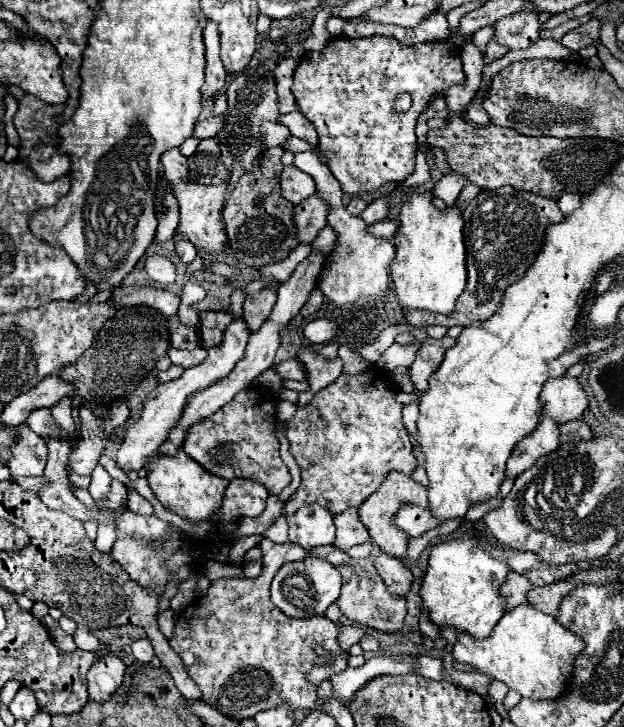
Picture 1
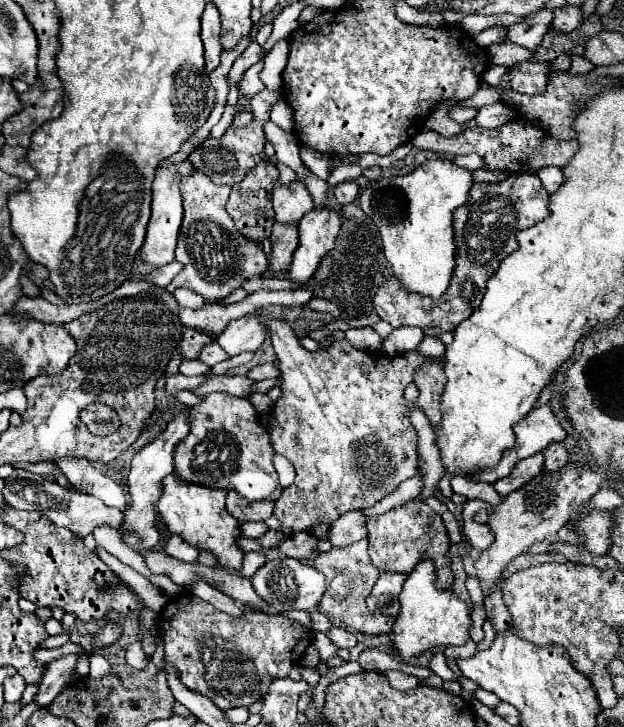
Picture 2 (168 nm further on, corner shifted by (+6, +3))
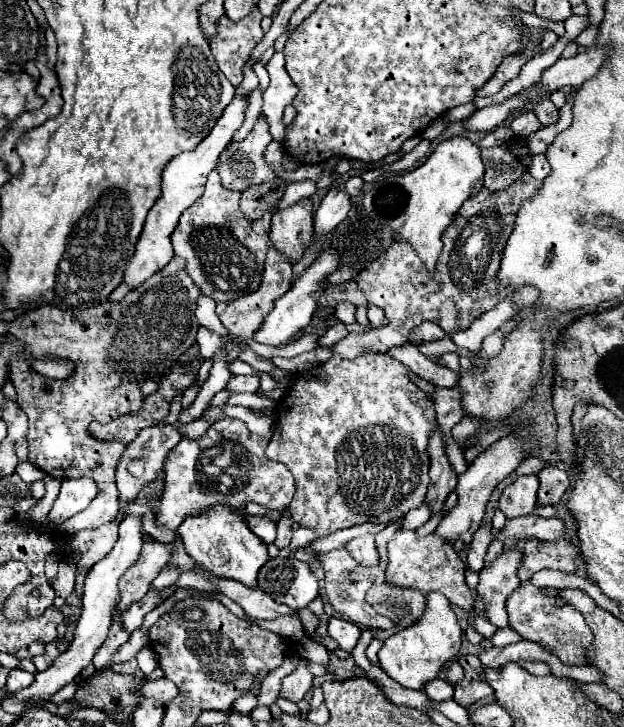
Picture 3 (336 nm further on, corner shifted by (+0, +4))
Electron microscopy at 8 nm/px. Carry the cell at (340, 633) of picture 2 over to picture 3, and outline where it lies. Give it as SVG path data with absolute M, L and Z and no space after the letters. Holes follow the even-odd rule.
M330 617L328 619L328 635L338 641L340 649L344 651L352 651L358 643L358 637L360 637L360 627L356 627L354 623L350 621L344 621L344 619L338 619L338 617Z

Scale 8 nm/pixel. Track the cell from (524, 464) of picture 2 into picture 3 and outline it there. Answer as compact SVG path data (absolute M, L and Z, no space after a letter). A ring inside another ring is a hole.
M522 475L512 485L508 485L500 497L500 509L508 519L530 515L536 507L536 491L538 491L536 475Z

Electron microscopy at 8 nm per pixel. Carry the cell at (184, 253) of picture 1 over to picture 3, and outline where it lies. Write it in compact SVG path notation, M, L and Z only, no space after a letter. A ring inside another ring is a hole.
M234 95L232 103L224 109L222 117L218 119L218 123L214 125L210 135L200 143L200 147L196 147L196 151L190 151L190 153L188 151L180 153L176 159L172 159L168 163L168 167L162 173L162 197L148 213L148 219L144 223L144 231L142 231L138 243L136 243L136 251L128 259L122 283L126 283L128 287L136 289L148 277L152 277L156 271L160 271L164 265L168 265L168 261L174 255L174 249L172 249L172 243L170 243L170 235L176 229L176 223L178 223L182 211L188 209L204 193L206 177L208 177L208 173L212 169L216 169L220 151L226 149L226 145L232 141L232 135L240 129L242 121L244 121L246 107L248 107L248 95Z

